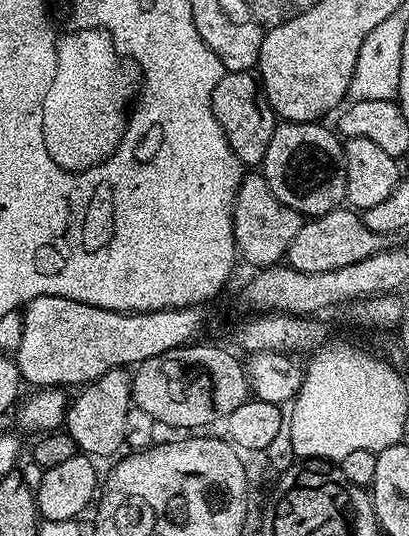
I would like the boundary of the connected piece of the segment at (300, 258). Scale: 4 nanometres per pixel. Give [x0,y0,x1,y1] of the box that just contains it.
[285,209,383,273]

